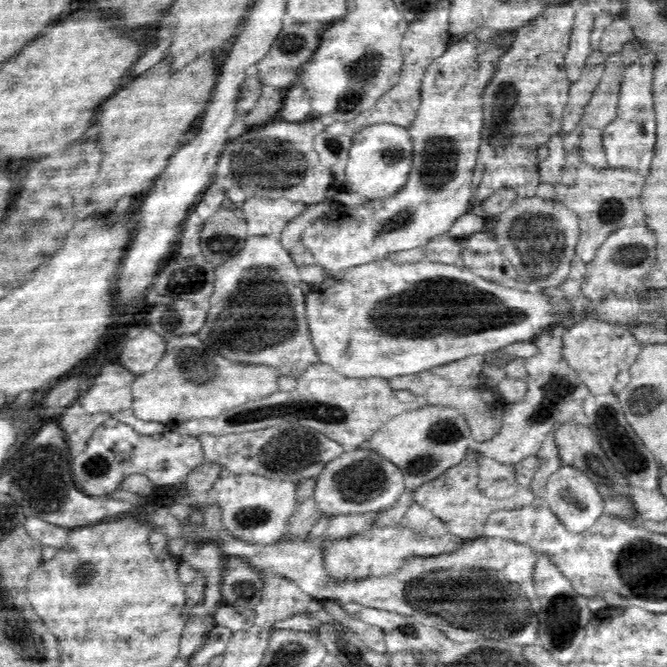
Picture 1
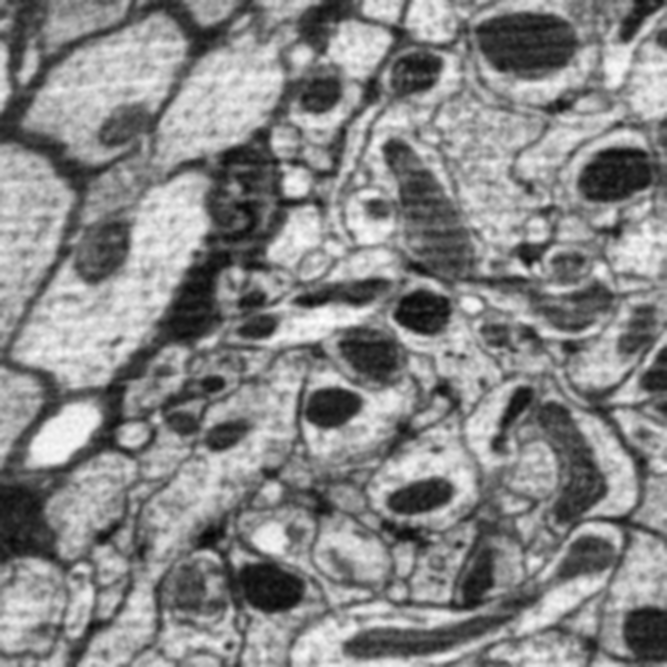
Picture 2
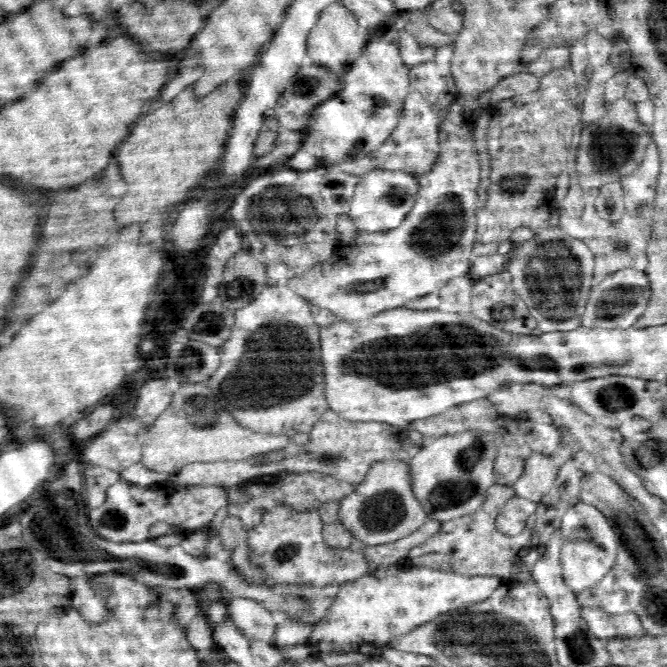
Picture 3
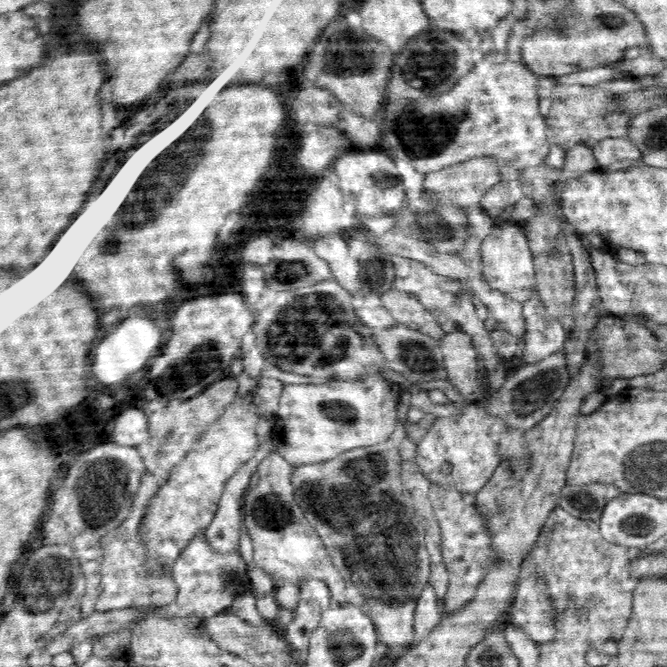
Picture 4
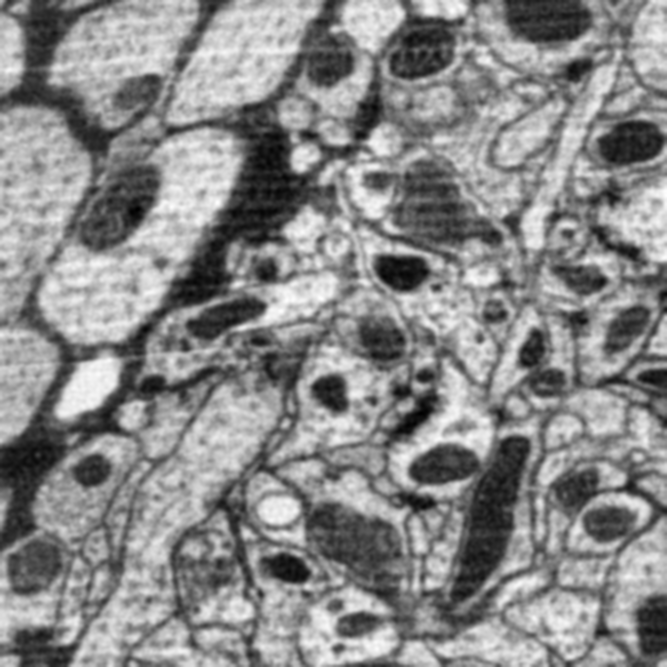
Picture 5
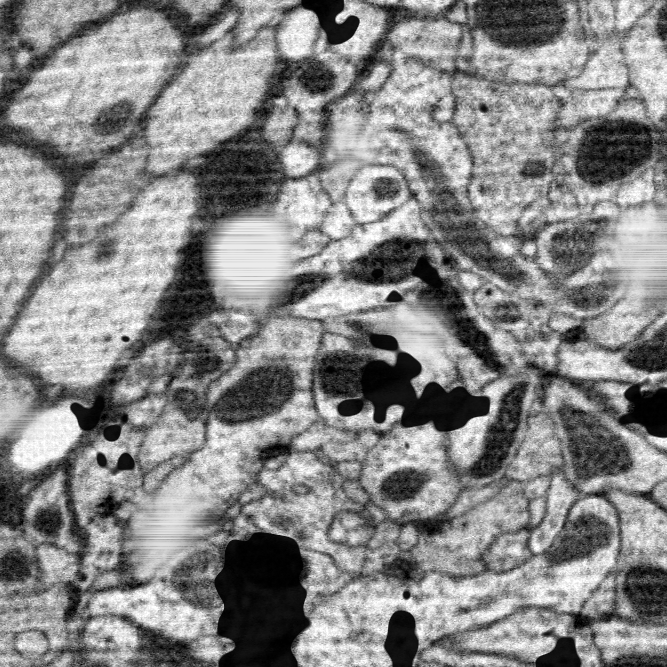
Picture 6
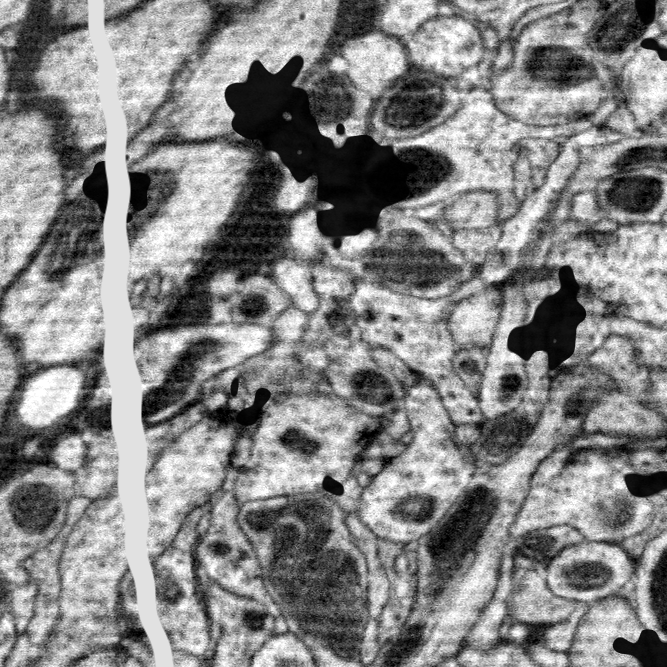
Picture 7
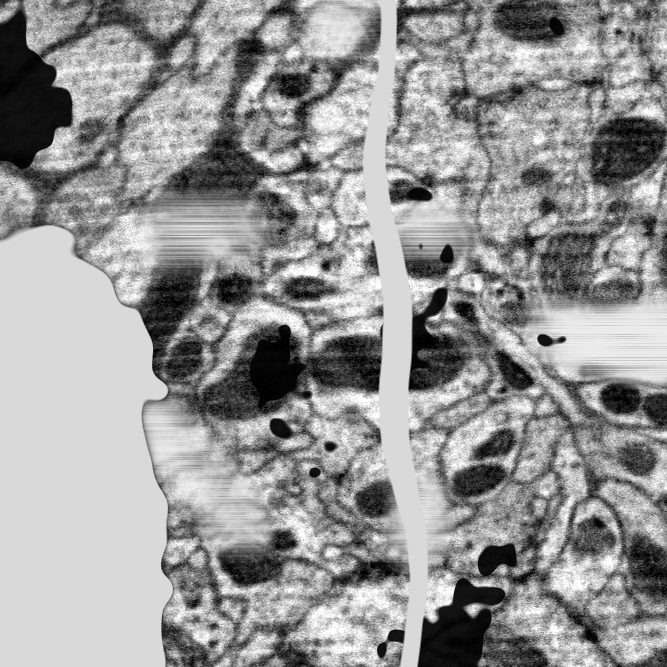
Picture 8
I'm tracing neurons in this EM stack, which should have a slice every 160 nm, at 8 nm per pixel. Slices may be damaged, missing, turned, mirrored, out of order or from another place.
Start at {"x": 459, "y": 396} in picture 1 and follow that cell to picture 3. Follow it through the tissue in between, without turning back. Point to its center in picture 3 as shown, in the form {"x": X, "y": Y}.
{"x": 482, "y": 415}

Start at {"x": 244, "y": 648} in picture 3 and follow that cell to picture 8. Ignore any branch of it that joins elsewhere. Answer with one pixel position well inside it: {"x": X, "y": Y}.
{"x": 186, "y": 604}

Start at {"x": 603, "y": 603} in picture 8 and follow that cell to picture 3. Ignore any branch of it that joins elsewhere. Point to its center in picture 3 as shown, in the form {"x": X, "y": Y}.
{"x": 625, "y": 626}

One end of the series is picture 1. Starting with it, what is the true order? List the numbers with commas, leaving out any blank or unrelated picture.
1, 3, 8, 6, 2, 5, 7, 4

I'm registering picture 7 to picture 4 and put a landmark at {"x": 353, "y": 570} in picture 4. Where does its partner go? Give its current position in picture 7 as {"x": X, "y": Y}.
{"x": 292, "y": 601}

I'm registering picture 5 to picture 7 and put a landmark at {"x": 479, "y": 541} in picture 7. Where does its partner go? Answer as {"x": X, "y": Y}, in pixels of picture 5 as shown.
{"x": 517, "y": 489}

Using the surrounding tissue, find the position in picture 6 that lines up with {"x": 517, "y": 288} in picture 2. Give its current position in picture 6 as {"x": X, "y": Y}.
{"x": 521, "y": 263}

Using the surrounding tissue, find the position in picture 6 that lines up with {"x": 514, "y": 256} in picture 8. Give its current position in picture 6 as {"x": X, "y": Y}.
{"x": 507, "y": 256}

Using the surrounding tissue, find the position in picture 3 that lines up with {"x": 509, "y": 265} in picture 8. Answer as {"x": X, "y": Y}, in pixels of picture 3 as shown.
{"x": 501, "y": 265}

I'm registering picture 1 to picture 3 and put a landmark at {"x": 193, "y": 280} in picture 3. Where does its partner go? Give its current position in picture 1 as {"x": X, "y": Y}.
{"x": 181, "y": 233}

